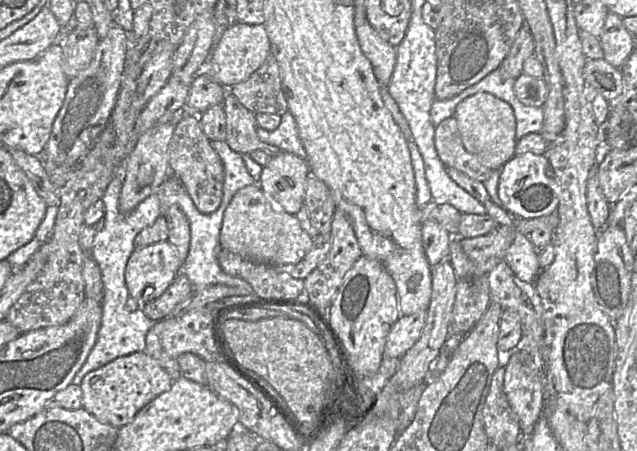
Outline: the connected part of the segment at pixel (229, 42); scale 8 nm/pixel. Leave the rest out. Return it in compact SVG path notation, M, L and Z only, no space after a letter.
M236 22L222 35L213 47L208 63L204 68L225 88L245 81L264 63L270 54L270 42L263 24L250 25Z

